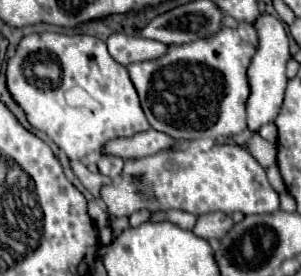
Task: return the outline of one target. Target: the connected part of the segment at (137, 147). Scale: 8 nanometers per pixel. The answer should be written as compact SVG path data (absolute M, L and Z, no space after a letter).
M148 129L148 131L132 135L132 137L120 137L120 139L108 141L104 145L102 153L116 155L122 159L140 159L140 157L156 155L158 151L164 151L172 143L174 143L174 139L170 139L168 135L162 135L160 131Z

